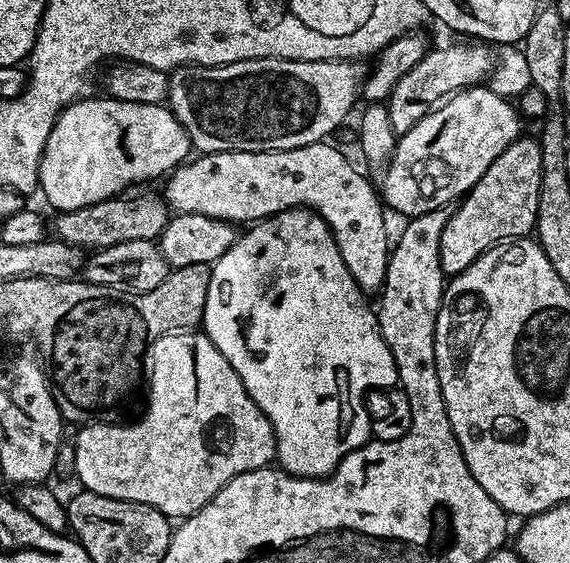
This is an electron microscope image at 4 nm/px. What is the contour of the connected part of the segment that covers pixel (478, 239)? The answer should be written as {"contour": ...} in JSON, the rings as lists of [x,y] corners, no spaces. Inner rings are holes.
{"contour":[[[520,136],[480,176],[477,184],[453,207],[444,236],[440,240],[440,260],[443,275],[464,272],[472,260],[500,242],[525,238],[534,230],[534,221],[540,200],[542,175],[542,144],[537,137]]]}

